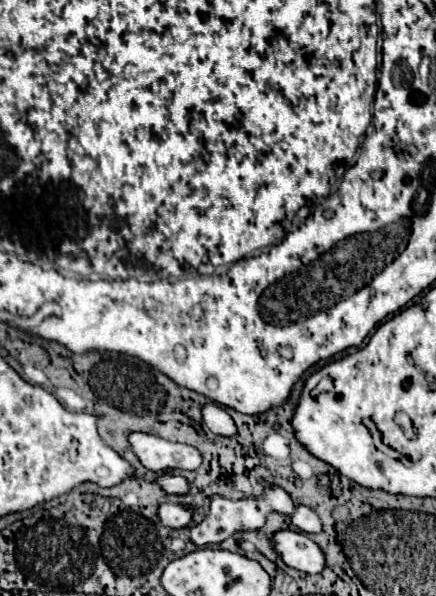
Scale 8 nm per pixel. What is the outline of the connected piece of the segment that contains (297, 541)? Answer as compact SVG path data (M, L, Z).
M278 530L272 534L274 550L282 558L282 562L290 568L302 570L306 574L322 572L324 554L322 550L302 532L294 530Z

